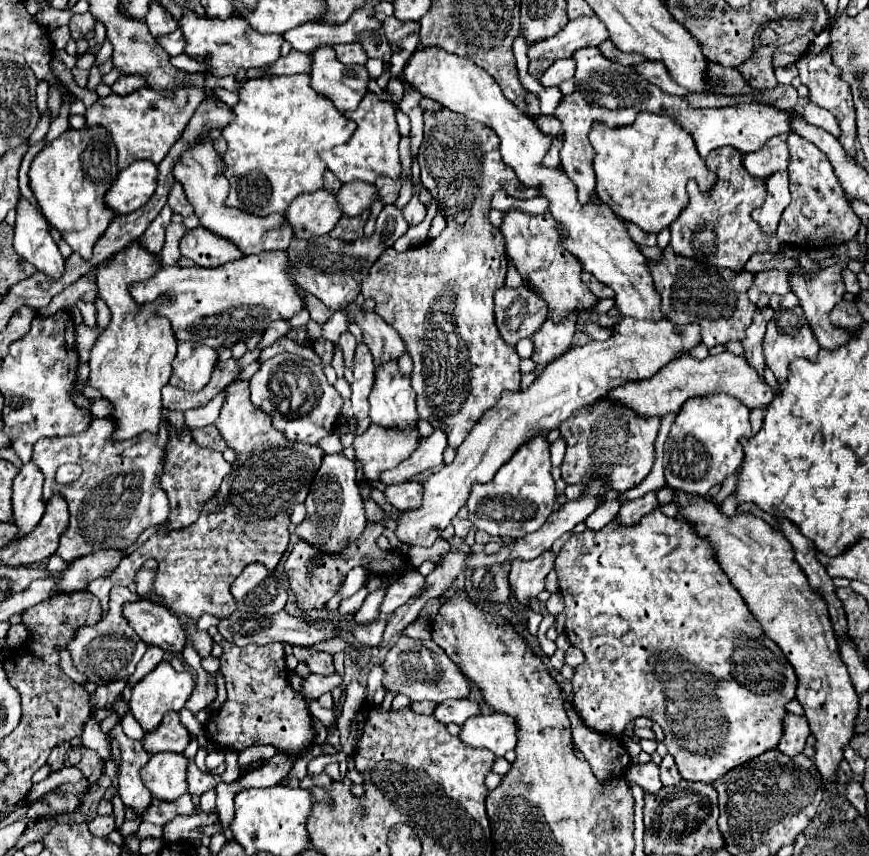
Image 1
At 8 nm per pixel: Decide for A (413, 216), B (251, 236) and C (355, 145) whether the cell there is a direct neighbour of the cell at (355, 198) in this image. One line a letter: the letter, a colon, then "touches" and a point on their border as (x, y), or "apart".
A: apart
B: apart
C: touches (360, 180)

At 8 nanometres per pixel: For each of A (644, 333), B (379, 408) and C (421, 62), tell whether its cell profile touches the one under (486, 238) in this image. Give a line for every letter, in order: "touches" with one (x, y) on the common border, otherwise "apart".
A: touches (483, 412)
B: touches (415, 397)
C: touches (499, 147)

